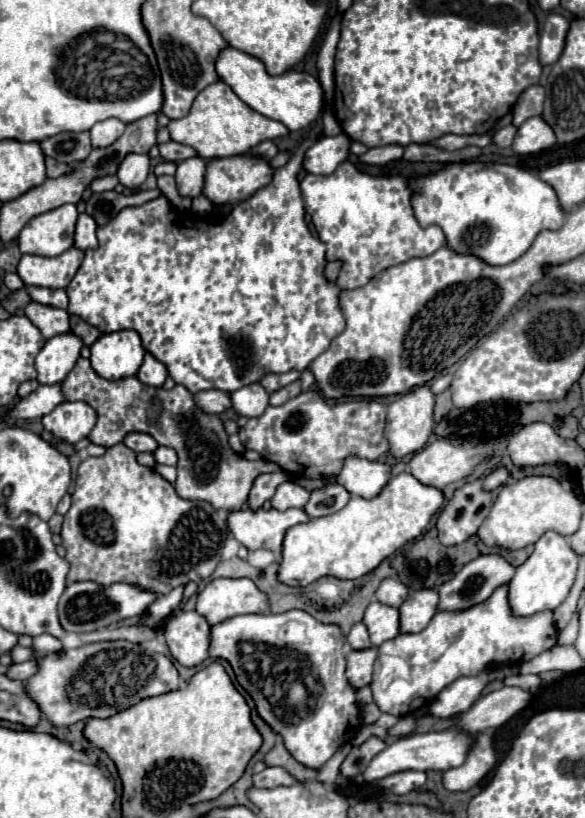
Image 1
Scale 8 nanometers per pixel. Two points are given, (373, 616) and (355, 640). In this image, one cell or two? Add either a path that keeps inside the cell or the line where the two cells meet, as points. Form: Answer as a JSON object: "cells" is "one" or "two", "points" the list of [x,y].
{"cells":"two","points":[[361,622],[364,623],[366,629],[368,630],[370,643],[373,645],[373,648]]}

